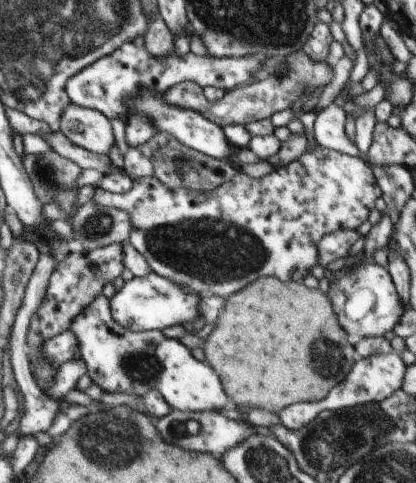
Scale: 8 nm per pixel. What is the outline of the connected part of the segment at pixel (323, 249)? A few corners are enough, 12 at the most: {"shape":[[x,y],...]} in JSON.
{"shape":[[339,228],[317,244],[318,264],[346,258],[359,230]]}

